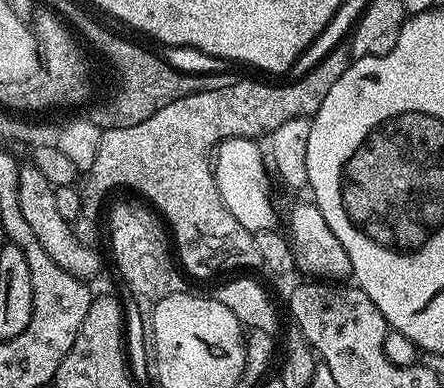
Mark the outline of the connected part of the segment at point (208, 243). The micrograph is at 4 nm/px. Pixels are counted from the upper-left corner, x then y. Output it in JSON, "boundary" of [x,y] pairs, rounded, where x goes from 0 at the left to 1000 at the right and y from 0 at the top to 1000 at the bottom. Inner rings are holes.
{"boundary":[[[764,121],[750,126],[718,168],[703,173],[703,183],[694,183],[694,193],[685,193],[671,209],[653,209],[642,214],[644,219],[597,219],[590,209],[536,209],[527,219],[505,214],[486,235],[450,235],[376,258],[358,268],[356,284],[336,296],[333,307],[304,325],[230,335],[225,379],[216,379],[216,410],[207,410],[207,430],[191,448],[194,469],[180,477],[185,559],[198,564],[218,554],[221,526],[236,497],[266,485],[304,487],[329,508],[347,508],[345,536],[363,552],[369,570],[374,557],[372,577],[387,603],[387,631],[396,644],[399,670],[428,714],[473,714],[480,704],[495,701],[507,673],[534,668],[536,639],[552,621],[556,629],[559,603],[541,585],[541,575],[532,575],[532,564],[523,564],[523,554],[495,513],[495,492],[486,492],[477,433],[482,387],[505,353],[581,358],[588,356],[588,343],[606,348],[653,307],[705,304],[721,265],[730,265],[730,245],[748,235],[748,214],[757,214],[757,204],[775,193],[791,155],[786,134]]]}

